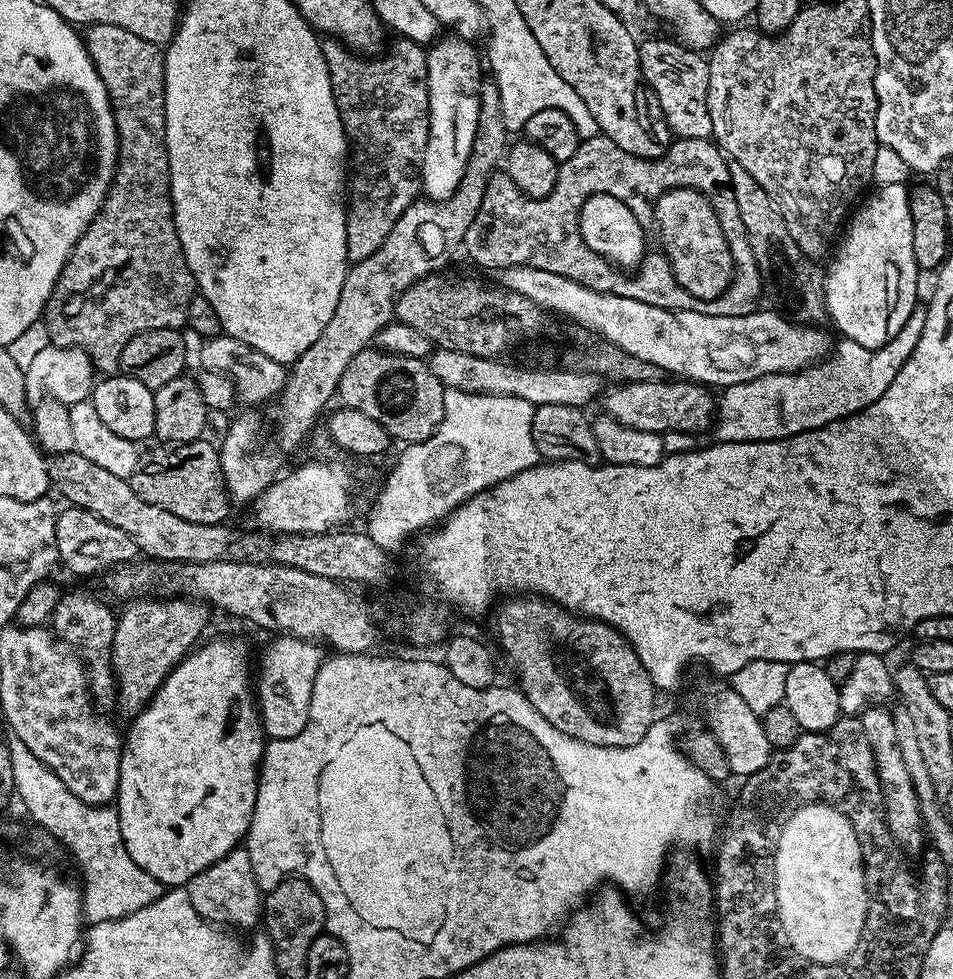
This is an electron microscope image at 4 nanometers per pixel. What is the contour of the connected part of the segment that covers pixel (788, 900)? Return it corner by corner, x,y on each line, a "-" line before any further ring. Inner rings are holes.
815,801
792,812
778,838
776,882
782,924
798,950
820,962
842,958
854,946
862,926
864,892
860,888
862,876
855,834
839,807
-
818,886
829,886
830,891
818,896

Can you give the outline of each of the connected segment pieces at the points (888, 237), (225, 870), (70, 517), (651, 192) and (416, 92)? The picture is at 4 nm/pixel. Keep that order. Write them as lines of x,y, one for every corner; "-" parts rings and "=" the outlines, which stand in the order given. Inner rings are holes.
903,184
881,185
855,209
847,223
846,236
840,252
833,253
824,279
825,311
829,321
842,332
845,339
858,342
867,349
881,348
892,341
918,306
918,275
914,262
913,216
910,214
911,193
=
237,846
226,858
218,858
214,866
206,866
202,874
194,874
186,885
188,901
194,910
209,924
232,928
252,928
262,920
262,889
254,878
247,847
=
64,506
56,513
56,555
76,576
96,576
121,564
135,561
138,551
135,542
118,527
112,526
86,509
=
598,135
594,138
581,141
578,150
568,160
560,164
558,170
558,182
554,182
554,190
546,194
546,198
535,200
524,196
518,186
509,178
507,172
497,170
492,173
490,182
486,186
486,192
482,198
482,206
478,206
478,214
474,222
466,230
462,248
469,258
476,264
490,268
494,271
513,268
514,266
526,266
538,270
550,270
550,274
562,274
562,278
570,278
587,288
593,288
599,292
612,292
616,296
633,297
635,301
646,302
648,305
670,309
679,312
696,312
702,314
715,314
719,317
744,317
759,309
757,304
762,294
762,276
760,274
759,259
750,248
749,239
746,238
746,228
742,218
738,215
738,202
734,200
732,179
728,169
729,161
723,152
716,147
711,139
702,138
673,139
666,154
656,159
638,158
634,154
626,154
622,146
618,146
613,139
606,135
-
670,188
696,188
712,203
712,209
722,227
723,237
726,238
730,248
733,265
732,280
726,290
718,299
696,299
674,278
669,260
661,251
649,251
633,272
619,270
615,264
602,254
586,246
579,230
579,215
582,214
582,206
588,198
596,194
608,194
624,200
626,206
634,212
641,233
647,237
650,229
655,225
655,208
658,198
=
328,38
323,41
326,66
330,70
330,82
334,90
334,102
338,106
338,114
342,118
342,126
348,136
350,187
346,192
346,207
348,210
346,214
346,254
349,261
352,262
362,258
370,258
370,254
374,254
374,250
378,250
378,246
382,246
382,242
386,242
386,234
390,234
390,230
394,230
394,222
398,222
398,218
402,218
404,211
416,201
422,192
420,167
424,161
426,142
428,141
428,53
425,45
415,44
413,40
400,38
395,42
397,44
392,49
389,47
383,54
377,55
375,58
365,58
363,55
353,52
343,40

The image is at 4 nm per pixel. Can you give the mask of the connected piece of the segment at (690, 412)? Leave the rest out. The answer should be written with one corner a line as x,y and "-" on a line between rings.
653,378
651,380
634,380
621,383
618,387
610,387
603,393
603,415
613,416
622,426
630,426
634,430
650,430
661,434
668,432
700,432
703,428
711,429
714,424
714,413
718,407
717,401
712,400
713,393
703,384
694,384
691,380
679,378

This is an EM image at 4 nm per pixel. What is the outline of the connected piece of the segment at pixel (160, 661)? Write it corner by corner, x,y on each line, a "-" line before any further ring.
132,598
124,609
119,609
114,630
112,647
112,668
116,672
116,702
119,711
124,711
128,718
135,718
148,703
152,695
166,682
181,660
197,647
200,635
208,624
209,605
191,598

